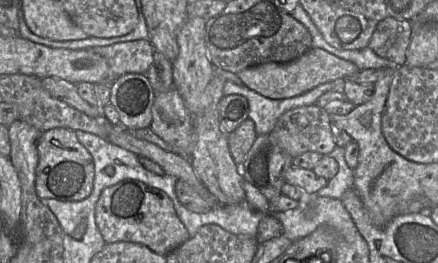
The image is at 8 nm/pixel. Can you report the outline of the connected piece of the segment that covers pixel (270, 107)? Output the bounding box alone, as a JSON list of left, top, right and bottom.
[223,81,344,135]

